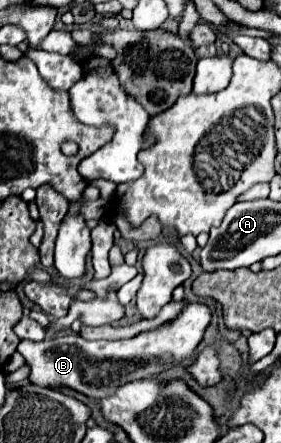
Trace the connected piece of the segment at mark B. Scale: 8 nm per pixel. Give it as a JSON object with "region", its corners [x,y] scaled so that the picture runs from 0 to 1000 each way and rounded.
{"region":[[[673,686],[609,727],[552,745],[502,749],[452,767],[295,767],[281,754],[210,754],[189,767],[71,772],[60,795],[103,826],[103,862],[153,876],[246,876],[317,898],[381,898],[416,871],[473,858],[509,858],[566,844],[573,835],[637,826],[644,813],[680,808],[722,749],[751,722],[730,686]]]}

